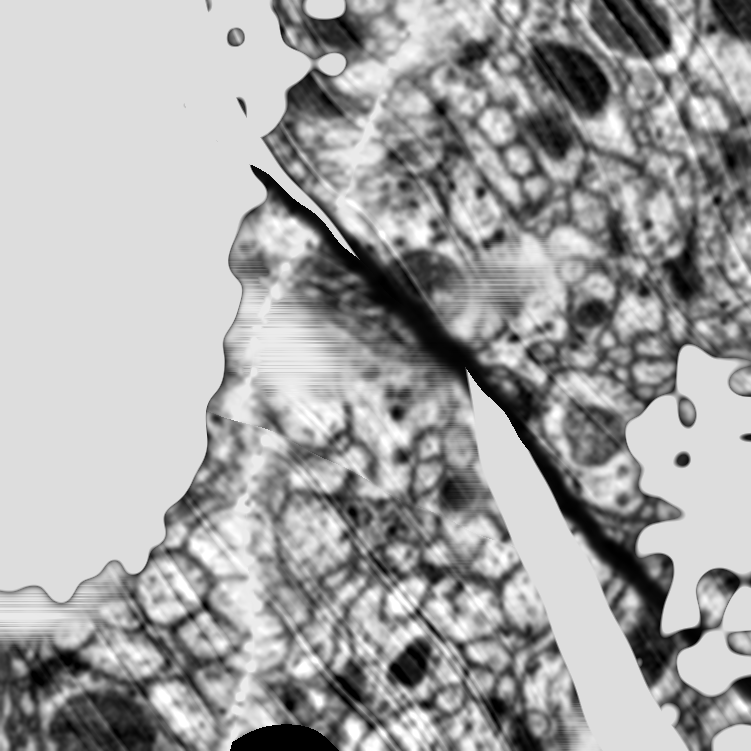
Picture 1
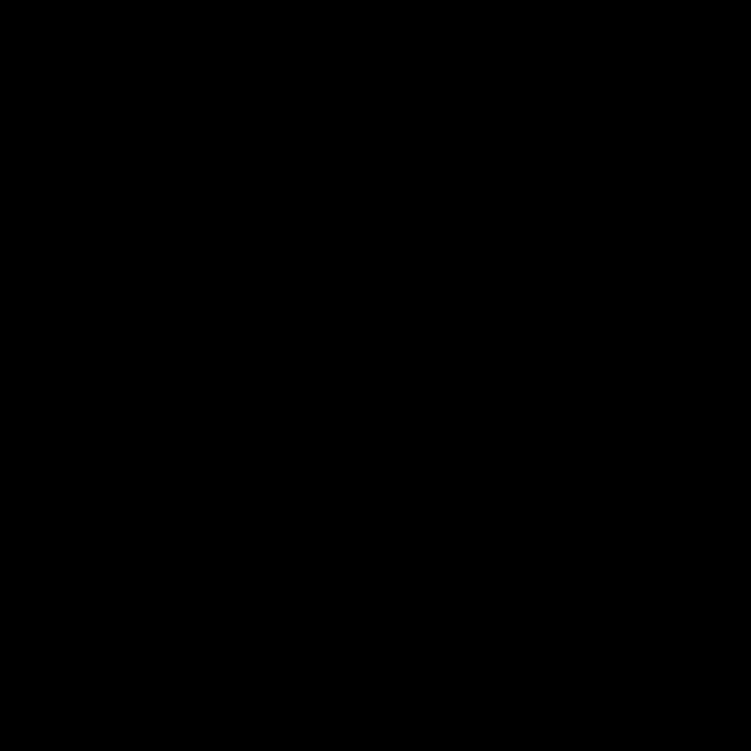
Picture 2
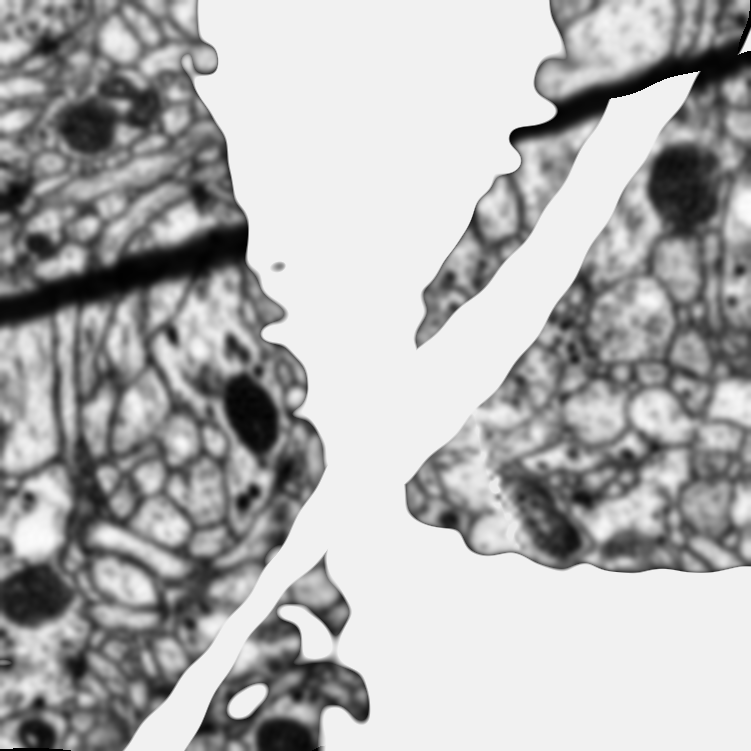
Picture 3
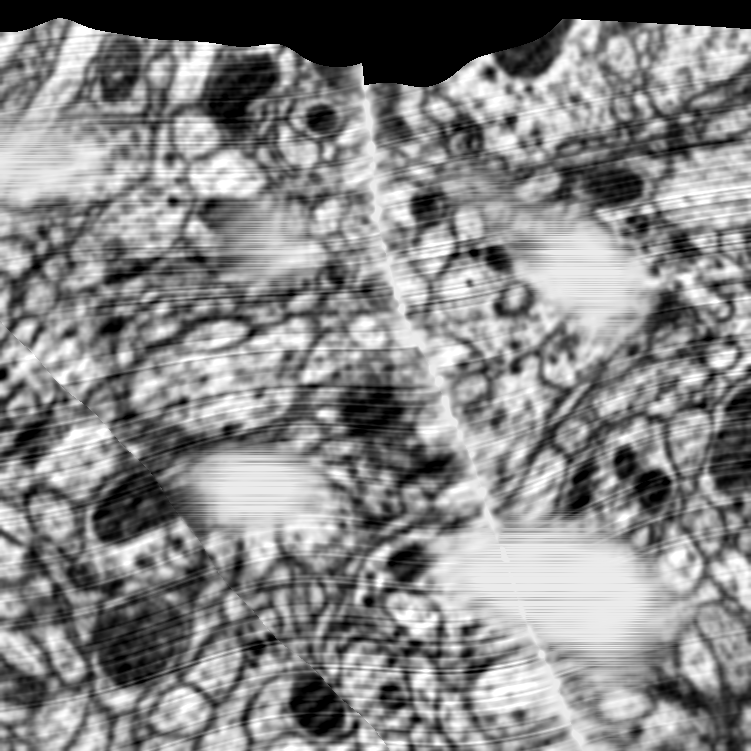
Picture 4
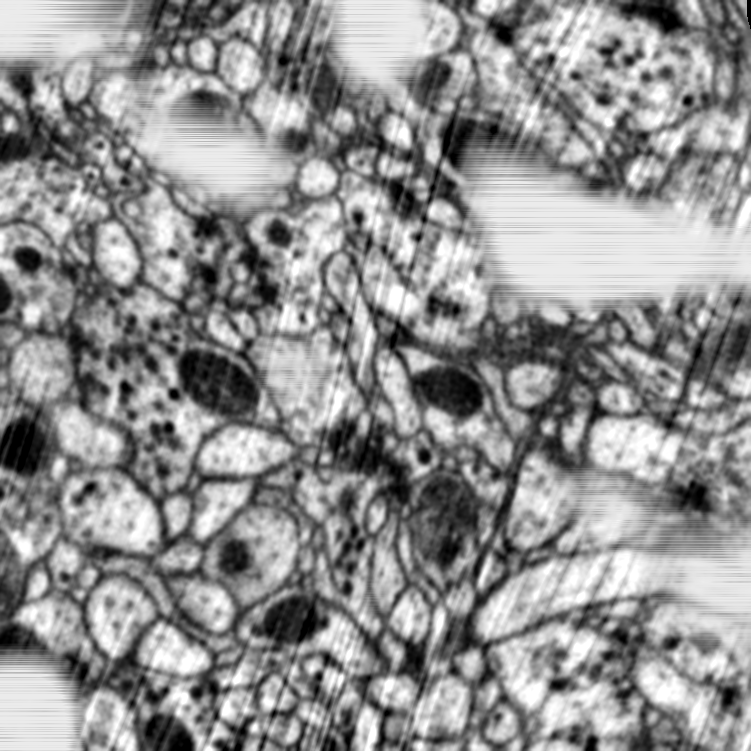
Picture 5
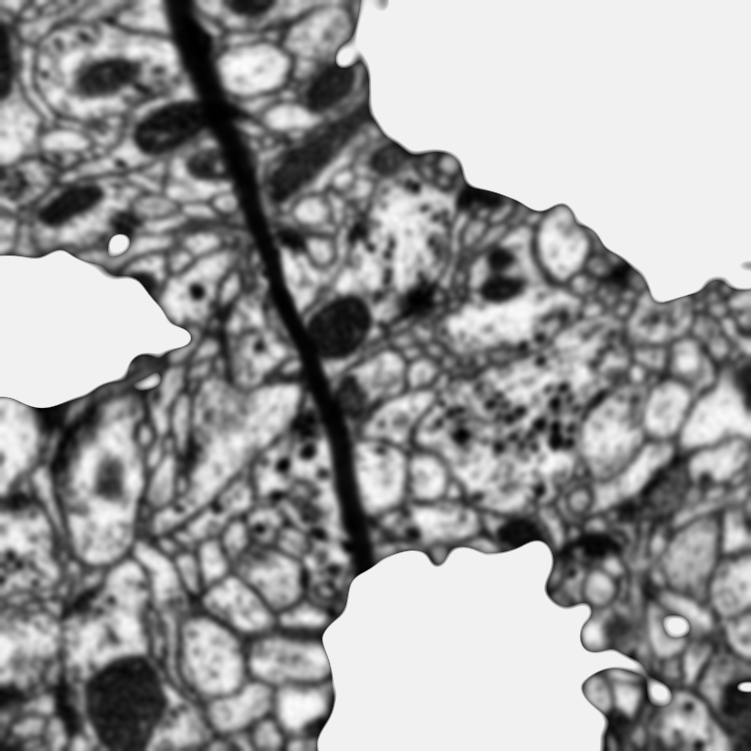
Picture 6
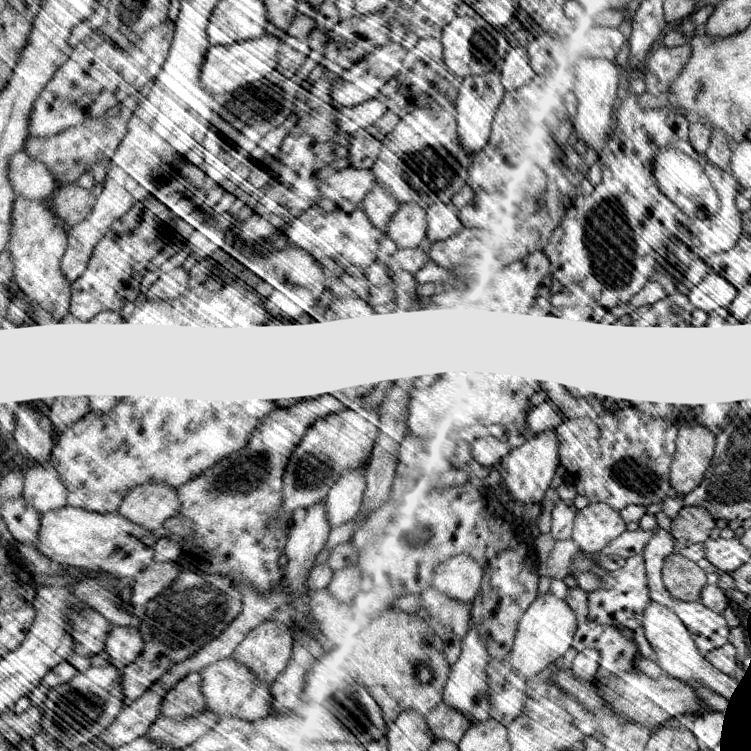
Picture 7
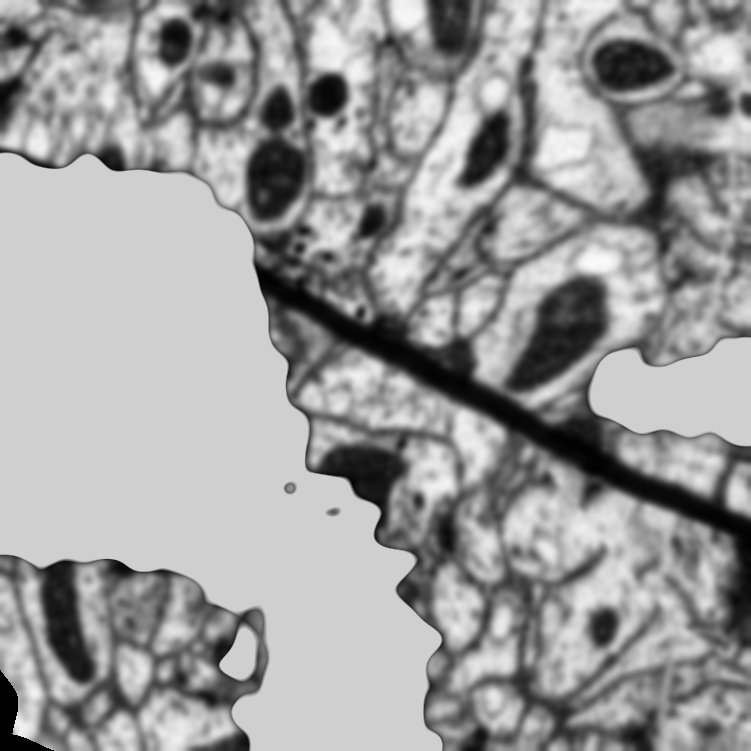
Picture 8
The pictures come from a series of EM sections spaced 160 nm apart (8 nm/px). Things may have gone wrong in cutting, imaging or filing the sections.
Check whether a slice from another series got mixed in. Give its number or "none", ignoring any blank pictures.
8

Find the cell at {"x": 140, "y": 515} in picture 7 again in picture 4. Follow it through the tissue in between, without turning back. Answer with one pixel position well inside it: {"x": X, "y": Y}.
{"x": 52, "y": 517}

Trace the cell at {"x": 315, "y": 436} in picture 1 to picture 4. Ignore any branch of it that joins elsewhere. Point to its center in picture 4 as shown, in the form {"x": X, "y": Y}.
{"x": 418, "y": 619}

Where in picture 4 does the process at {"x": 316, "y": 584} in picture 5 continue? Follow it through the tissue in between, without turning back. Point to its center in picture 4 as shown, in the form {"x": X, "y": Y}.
{"x": 316, "y": 645}

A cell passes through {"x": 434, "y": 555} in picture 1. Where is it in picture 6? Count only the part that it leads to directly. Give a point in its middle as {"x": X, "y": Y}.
{"x": 305, "y": 618}

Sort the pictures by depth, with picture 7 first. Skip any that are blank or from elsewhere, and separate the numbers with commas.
7, 4, 5, 3, 6, 1

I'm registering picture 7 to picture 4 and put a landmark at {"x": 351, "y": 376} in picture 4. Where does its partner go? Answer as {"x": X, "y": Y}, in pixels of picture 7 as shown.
{"x": 373, "y": 260}

